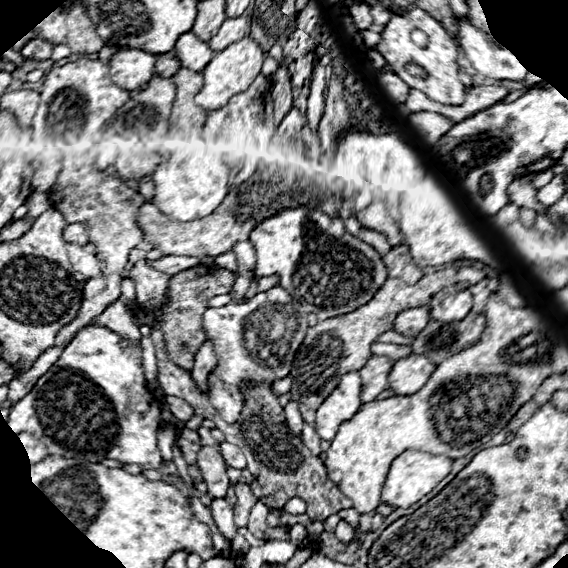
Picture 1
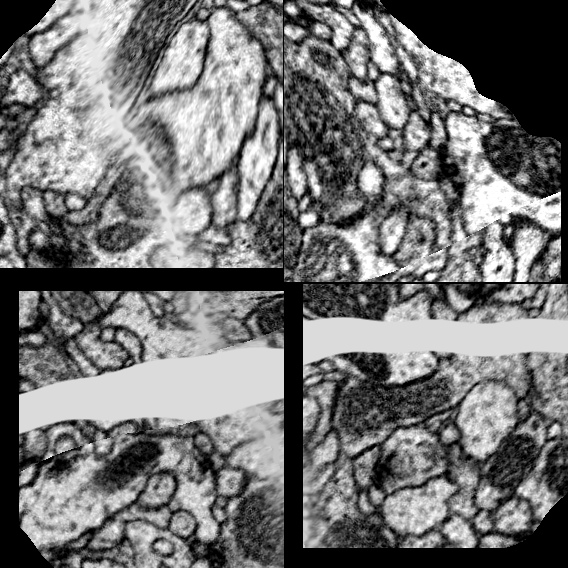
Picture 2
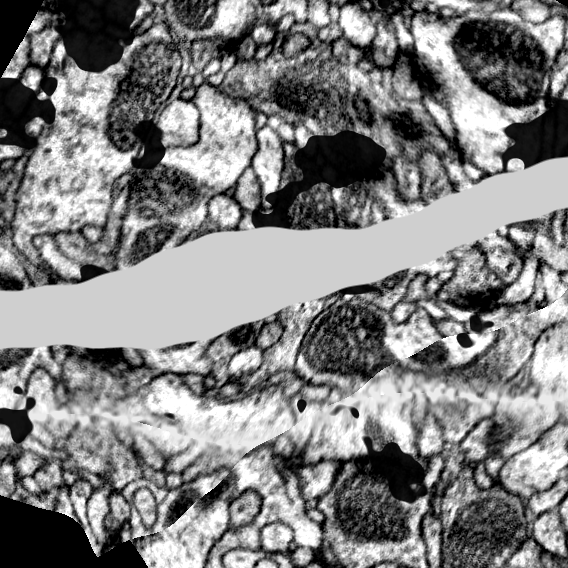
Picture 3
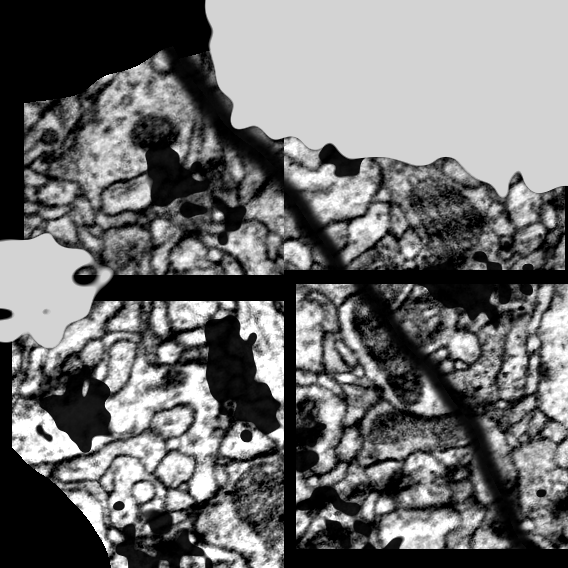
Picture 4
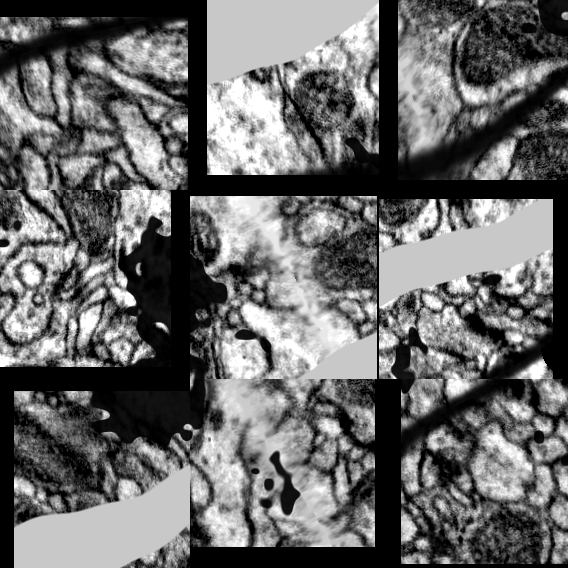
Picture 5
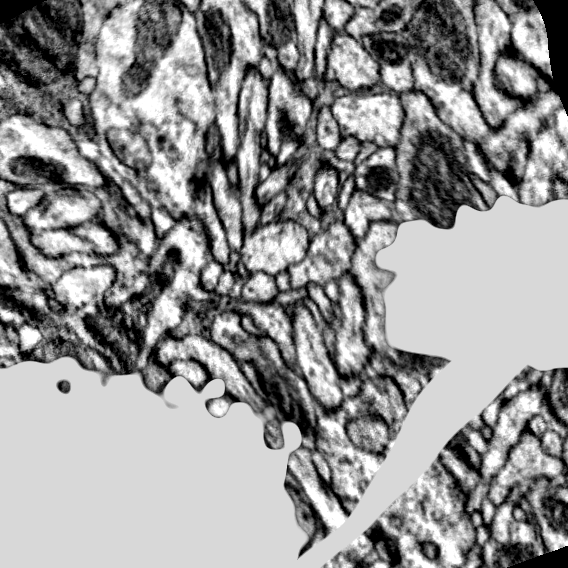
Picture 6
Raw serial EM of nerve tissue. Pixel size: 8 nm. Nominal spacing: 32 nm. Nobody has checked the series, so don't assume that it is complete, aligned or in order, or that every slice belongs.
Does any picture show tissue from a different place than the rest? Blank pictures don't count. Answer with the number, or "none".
6

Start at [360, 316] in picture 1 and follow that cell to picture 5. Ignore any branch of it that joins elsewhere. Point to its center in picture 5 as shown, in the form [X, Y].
[440, 3]

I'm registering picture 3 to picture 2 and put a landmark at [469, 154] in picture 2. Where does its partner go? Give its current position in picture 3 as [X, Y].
[443, 62]

